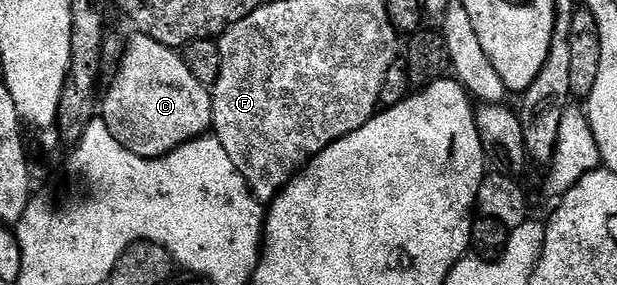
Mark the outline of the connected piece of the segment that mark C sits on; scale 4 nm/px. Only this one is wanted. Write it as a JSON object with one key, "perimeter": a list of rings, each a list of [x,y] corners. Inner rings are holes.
{"perimeter":[[[132,33],[123,50],[123,59],[119,62],[119,71],[101,98],[101,117],[113,132],[115,139],[129,152],[142,158],[163,158],[181,144],[202,138],[212,129],[211,90],[185,68],[182,57],[172,47],[153,40],[148,34]]]}

